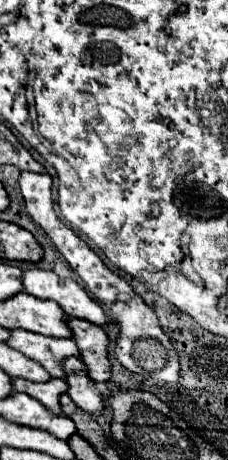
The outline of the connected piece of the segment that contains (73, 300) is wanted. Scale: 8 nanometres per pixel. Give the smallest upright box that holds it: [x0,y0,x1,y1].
[22,267,110,325]

